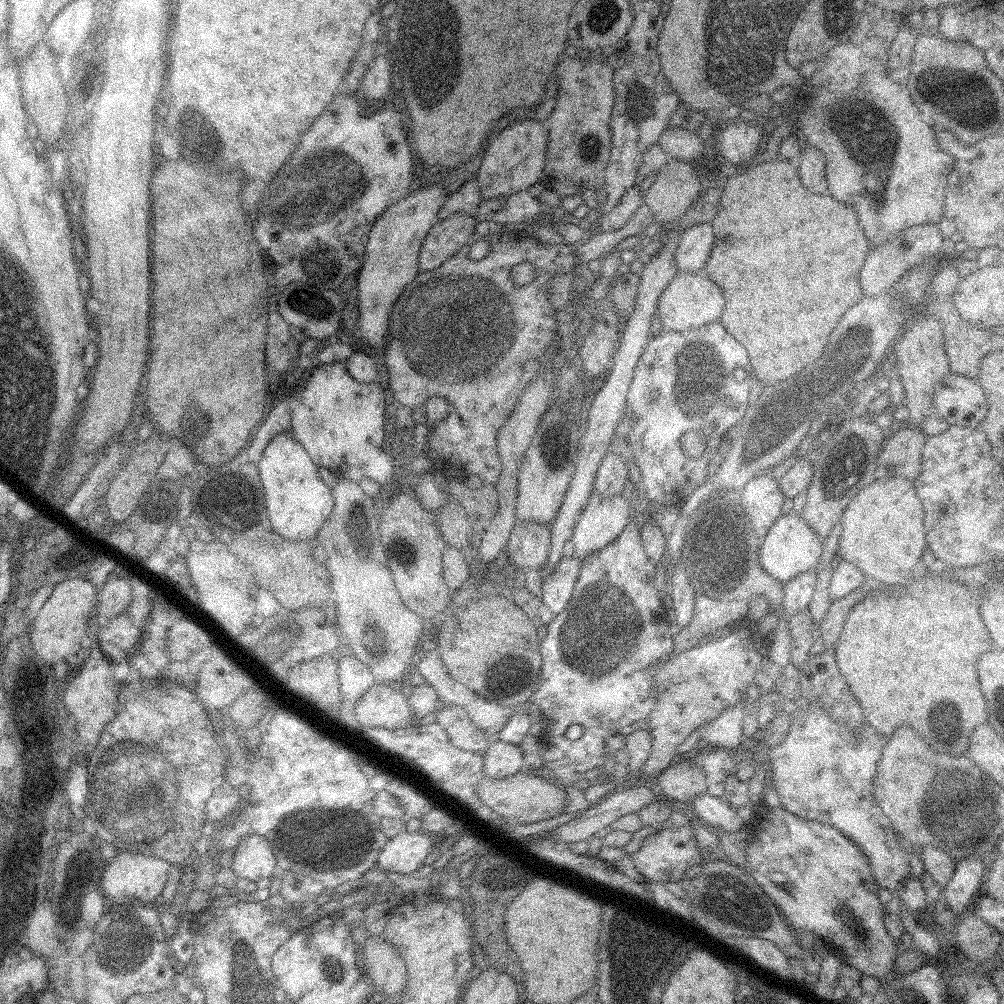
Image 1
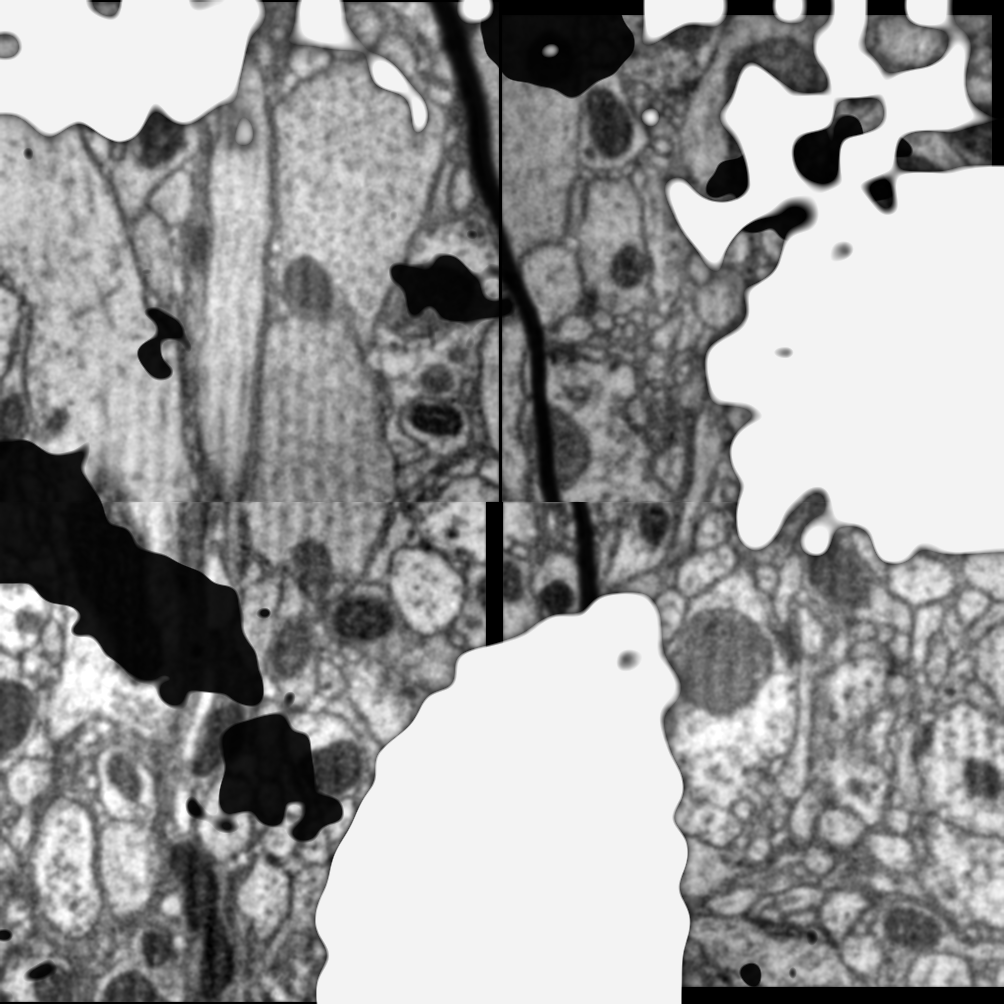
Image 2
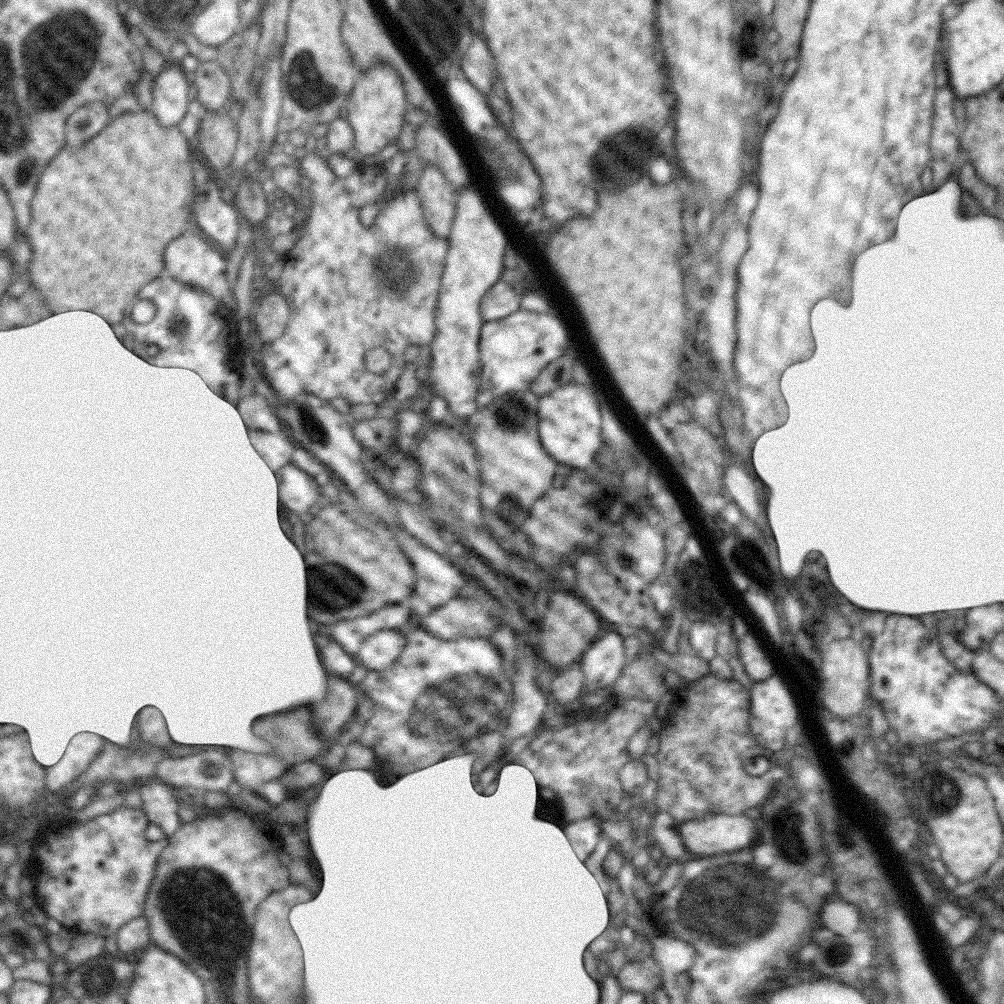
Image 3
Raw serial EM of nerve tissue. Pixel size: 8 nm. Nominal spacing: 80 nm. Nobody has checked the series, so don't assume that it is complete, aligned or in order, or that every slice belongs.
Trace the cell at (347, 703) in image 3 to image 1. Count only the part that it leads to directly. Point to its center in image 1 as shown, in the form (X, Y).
(504, 762)

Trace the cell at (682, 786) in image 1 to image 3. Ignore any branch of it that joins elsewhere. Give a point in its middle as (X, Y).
(157, 720)

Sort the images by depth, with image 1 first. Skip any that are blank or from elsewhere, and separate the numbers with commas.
1, 2, 3

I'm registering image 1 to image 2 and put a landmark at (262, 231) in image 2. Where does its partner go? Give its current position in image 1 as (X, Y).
(156, 76)

